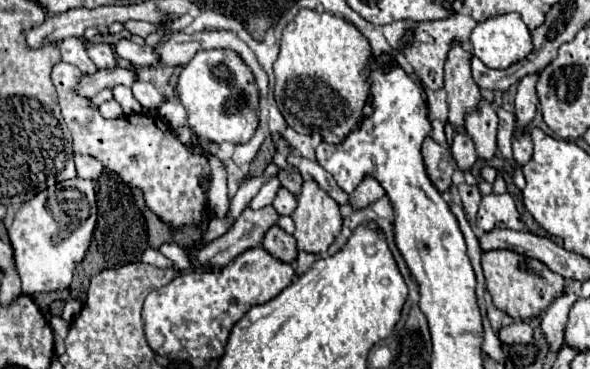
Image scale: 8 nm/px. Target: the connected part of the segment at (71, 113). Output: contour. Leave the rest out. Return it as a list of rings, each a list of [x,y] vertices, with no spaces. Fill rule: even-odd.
[[[57,62],[51,78],[59,94],[65,124],[73,136],[73,152],[95,156],[109,172],[117,172],[123,182],[143,190],[147,206],[173,230],[185,224],[201,224],[201,230],[207,230],[207,222],[203,222],[207,196],[201,186],[201,176],[209,174],[209,164],[203,156],[191,154],[189,148],[177,140],[171,126],[159,116],[129,114],[117,120],[105,120],[99,114],[99,108],[91,106],[89,98],[75,92],[75,86],[83,78],[83,72],[77,66]]]

